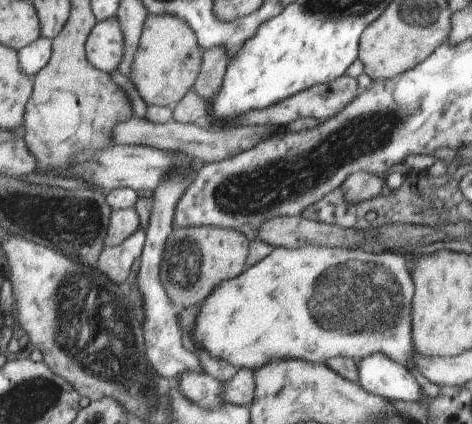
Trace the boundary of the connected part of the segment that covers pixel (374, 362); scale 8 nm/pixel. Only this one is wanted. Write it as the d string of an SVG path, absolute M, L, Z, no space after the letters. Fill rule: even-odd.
M369 354L357 361L357 384L367 393L386 400L419 402L425 394L413 375L383 354Z

